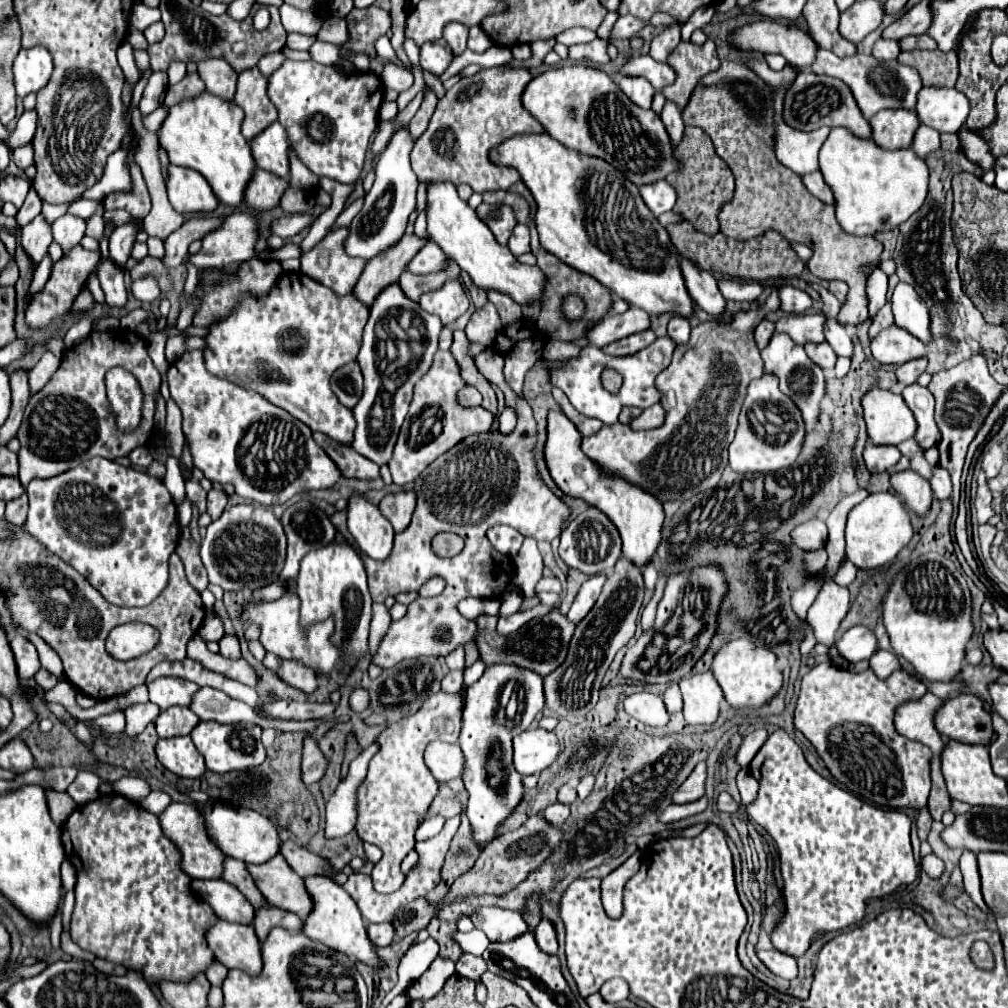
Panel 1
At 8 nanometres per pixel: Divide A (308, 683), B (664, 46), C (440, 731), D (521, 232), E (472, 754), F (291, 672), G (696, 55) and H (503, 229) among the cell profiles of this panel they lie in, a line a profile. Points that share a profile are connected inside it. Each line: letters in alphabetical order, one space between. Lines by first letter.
A F
B
C
D
E
G
H

